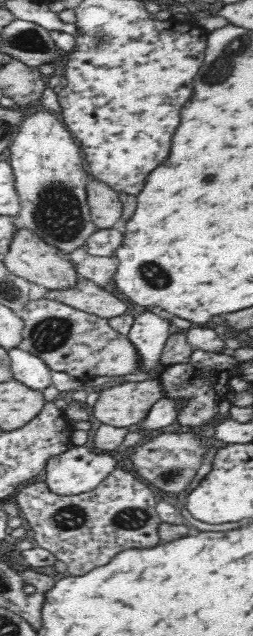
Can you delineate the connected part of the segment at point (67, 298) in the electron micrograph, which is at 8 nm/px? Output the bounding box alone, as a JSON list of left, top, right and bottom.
[47,277,126,318]

